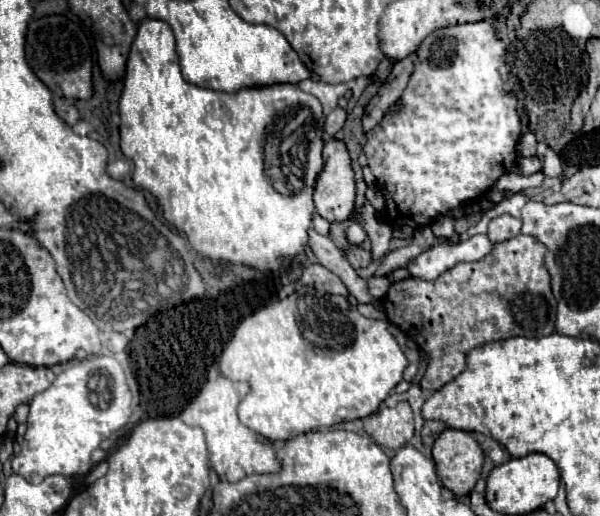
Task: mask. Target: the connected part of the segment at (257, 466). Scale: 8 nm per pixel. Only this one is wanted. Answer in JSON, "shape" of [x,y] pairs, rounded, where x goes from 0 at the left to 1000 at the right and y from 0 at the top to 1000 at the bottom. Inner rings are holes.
{"shape":[[[362,731],[358,738],[348,738],[325,769],[325,777],[302,800],[302,812],[312,824],[328,824],[342,835],[345,870],[352,878],[352,905],[362,921],[375,924],[385,936],[405,928],[408,921],[448,917],[462,913],[465,905],[455,866],[448,859],[432,859],[425,851],[425,839],[415,828],[402,824],[395,812],[395,785],[402,781],[412,754],[412,742],[392,742],[375,731]]]}

